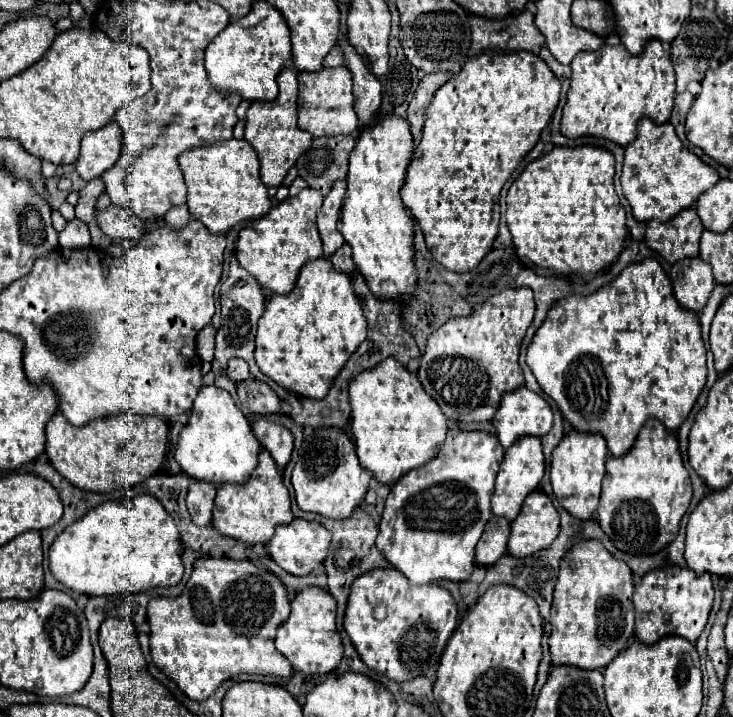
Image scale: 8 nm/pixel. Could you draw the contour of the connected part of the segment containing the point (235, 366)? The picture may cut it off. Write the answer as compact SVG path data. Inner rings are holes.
M230 358L228 360L228 366L226 366L226 374L228 374L228 378L232 382L242 382L242 380L250 378L248 364L242 358Z

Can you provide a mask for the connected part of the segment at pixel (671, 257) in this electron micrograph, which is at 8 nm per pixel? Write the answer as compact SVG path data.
M686 208L680 216L668 222L650 220L644 242L650 250L658 252L666 262L674 264L684 258L698 256L698 242L704 226L694 208Z

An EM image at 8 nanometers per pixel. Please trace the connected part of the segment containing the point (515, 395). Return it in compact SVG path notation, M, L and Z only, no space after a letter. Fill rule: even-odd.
M526 386L502 396L500 408L492 420L496 436L508 450L522 436L544 436L552 428L550 404Z

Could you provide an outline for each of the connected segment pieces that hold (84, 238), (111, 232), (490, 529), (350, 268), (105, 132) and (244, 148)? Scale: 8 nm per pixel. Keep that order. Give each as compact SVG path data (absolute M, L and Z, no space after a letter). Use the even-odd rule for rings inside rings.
M74 218L66 224L66 228L58 234L58 242L62 248L86 248L90 246L90 232L88 226Z
M110 204L106 210L96 210L96 224L110 238L140 238L146 234L142 220L128 210Z
M494 516L486 524L486 530L476 544L476 562L482 566L492 566L500 556L506 554L506 542L510 536L510 522Z
M348 244L340 246L340 248L330 256L330 260L332 260L332 264L334 264L334 268L336 268L338 272L352 274L352 272L356 270L354 260L352 260L352 250L350 250L350 246L348 246Z
M116 120L88 132L82 138L82 152L76 162L76 170L84 180L100 178L108 168L116 164L122 152L122 132Z
M230 138L224 142L190 148L182 152L178 160L188 186L188 210L210 232L224 234L234 224L262 218L272 208L268 188L262 184L258 174L258 156L244 138Z

